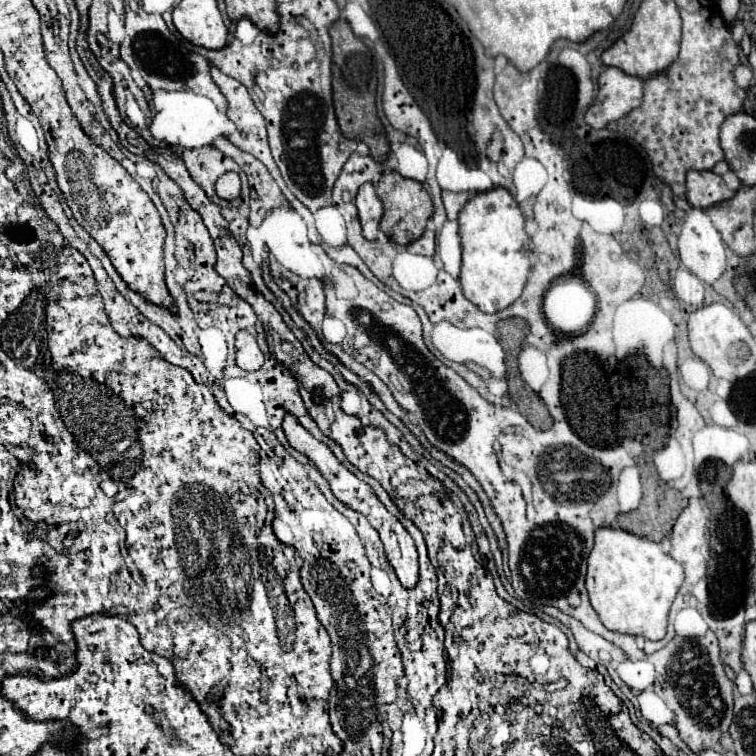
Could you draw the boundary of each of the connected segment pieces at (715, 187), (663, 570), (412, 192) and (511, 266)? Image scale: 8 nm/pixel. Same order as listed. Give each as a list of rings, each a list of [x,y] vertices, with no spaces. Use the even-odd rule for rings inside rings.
[[[687,171],[687,201],[693,207],[707,209],[713,203],[733,197],[733,191],[725,185],[723,177],[707,171]]]
[[[603,525],[595,529],[595,545],[589,553],[587,565],[589,565],[587,571],[589,599],[607,629],[629,635],[641,635],[651,641],[659,641],[665,637],[669,607],[683,583],[683,567],[671,555],[667,555],[659,543],[643,539],[623,529],[611,529]]]
[[[387,171],[383,173],[383,177],[377,183],[377,195],[383,201],[385,213],[381,217],[381,231],[395,241],[397,245],[409,245],[411,241],[419,239],[421,233],[425,231],[425,223],[427,219],[433,215],[433,201],[425,189],[425,185],[421,185],[415,179],[407,179],[401,177],[397,171]]]
[[[505,187],[475,193],[459,213],[459,235],[463,247],[459,273],[463,295],[485,313],[509,307],[521,295],[531,269],[529,235],[525,233],[525,217],[515,197]]]

